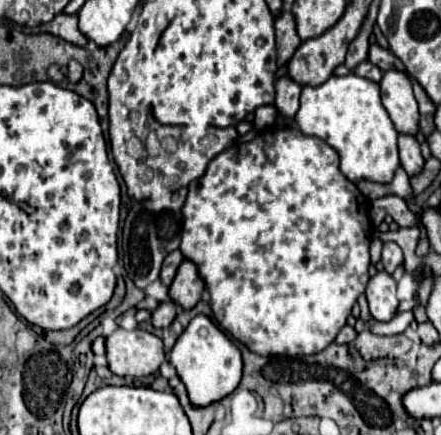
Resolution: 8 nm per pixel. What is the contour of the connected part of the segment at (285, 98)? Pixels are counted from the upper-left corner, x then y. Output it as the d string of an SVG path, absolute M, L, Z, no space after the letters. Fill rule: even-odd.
M282 76L276 82L276 108L284 118L292 118L298 110L300 104L300 90L302 86L298 82L294 82L290 76Z

